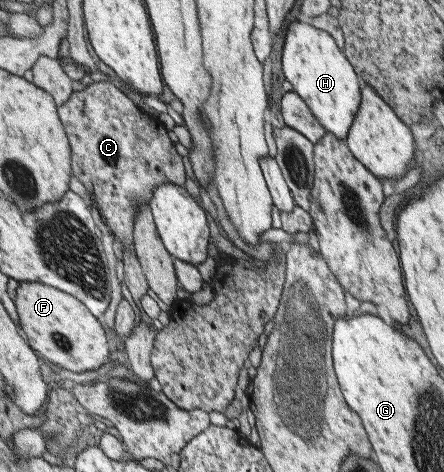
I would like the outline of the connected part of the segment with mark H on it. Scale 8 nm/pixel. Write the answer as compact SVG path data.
M300 21L288 24L281 51L281 70L290 82L291 91L300 96L316 121L338 140L345 140L361 96L353 66L331 33Z

